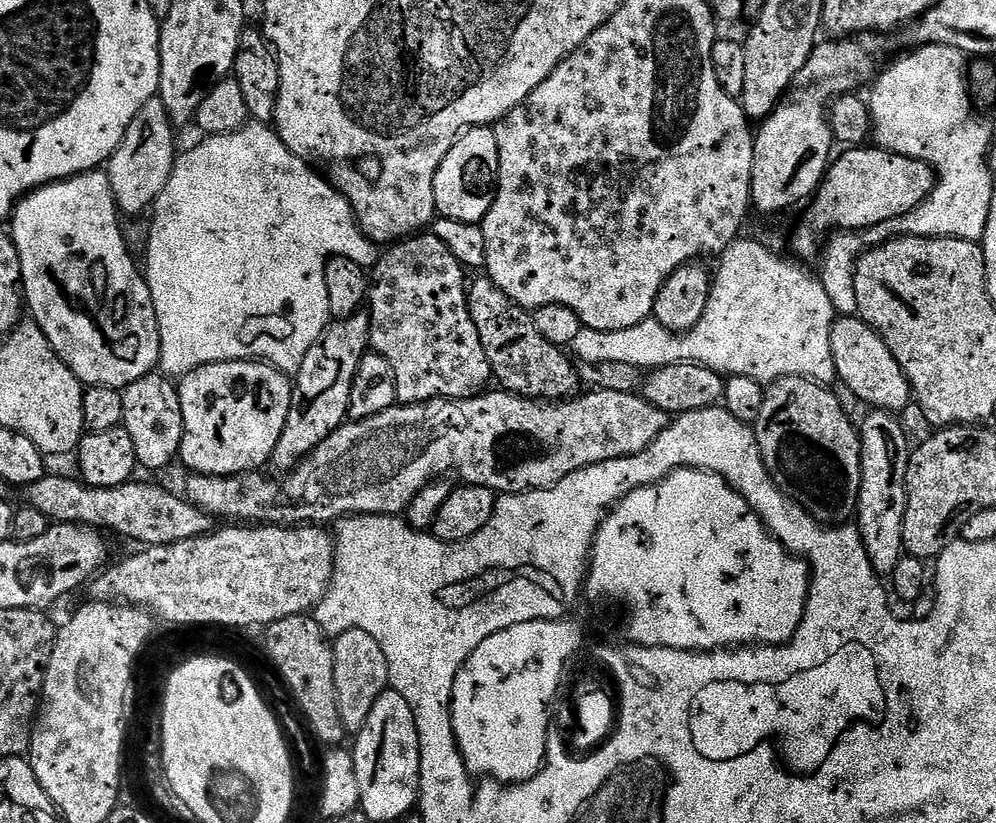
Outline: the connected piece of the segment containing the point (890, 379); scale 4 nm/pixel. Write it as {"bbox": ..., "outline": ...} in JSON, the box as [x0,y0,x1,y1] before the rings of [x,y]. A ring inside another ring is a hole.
{"bbox":[830,315,912,396],"outline":[[[855,315],[844,316],[832,321],[830,346],[834,354],[834,366],[839,383],[844,383],[856,396],[912,396],[912,387],[898,366],[894,354],[886,342],[871,326]]]}

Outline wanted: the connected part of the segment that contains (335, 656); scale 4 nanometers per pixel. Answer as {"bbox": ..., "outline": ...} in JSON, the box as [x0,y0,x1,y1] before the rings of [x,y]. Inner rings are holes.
{"bbox":[332,628,388,734],"outline":[[[347,628],[335,637],[332,644],[332,661],[334,662],[334,682],[336,683],[340,724],[348,727],[349,733],[355,734],[366,722],[372,703],[381,692],[385,691],[388,684],[386,658],[378,642],[374,642],[374,638],[366,634],[366,630]]]}

